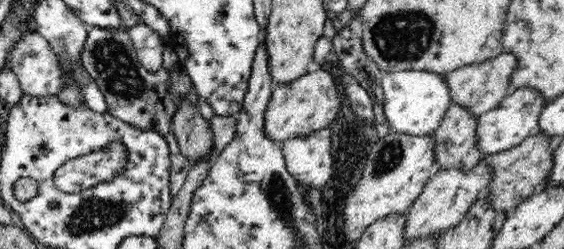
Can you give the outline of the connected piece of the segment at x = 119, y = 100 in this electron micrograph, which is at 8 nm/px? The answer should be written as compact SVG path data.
M125 24L121 29L115 29L115 31L92 27L89 28L89 33L82 53L84 73L95 81L100 93L105 97L107 112L111 116L132 126L146 128L147 131L157 131L165 136L170 148L172 164L170 192L172 199L175 199L193 167L193 164L189 163L187 158L181 154L177 138L171 128L173 117L182 107L183 99L177 93L170 92L171 88L167 88L167 82L169 82L170 68L179 62L180 52L176 48L165 48L164 67L151 73L141 67Z

